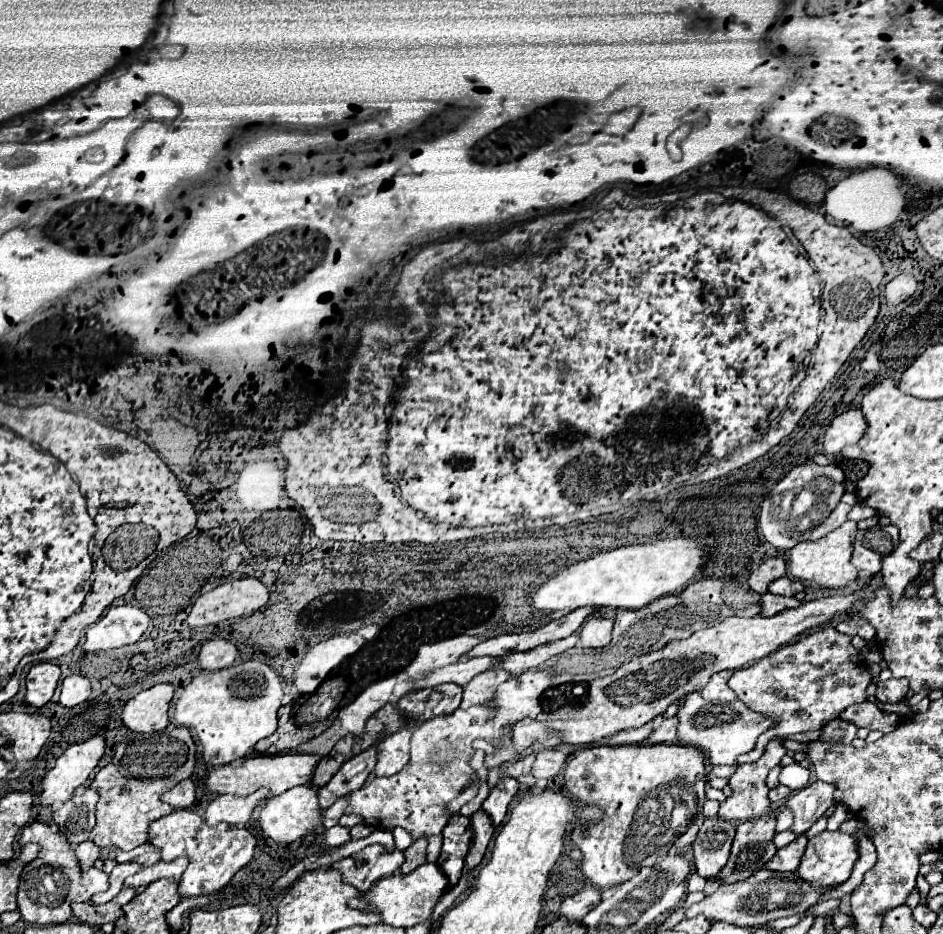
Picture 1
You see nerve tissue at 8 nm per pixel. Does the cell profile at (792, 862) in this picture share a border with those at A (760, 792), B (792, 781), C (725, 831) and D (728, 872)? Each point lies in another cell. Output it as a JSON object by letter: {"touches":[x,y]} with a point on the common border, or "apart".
{"A":"apart","B":"apart","C":"apart","D":{"touches":[770,859]}}

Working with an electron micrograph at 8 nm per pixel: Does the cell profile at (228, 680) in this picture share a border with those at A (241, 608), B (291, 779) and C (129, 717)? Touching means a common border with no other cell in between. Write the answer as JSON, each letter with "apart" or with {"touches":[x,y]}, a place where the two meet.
{"A":"apart","B":{"touches":[229,763]},"C":{"touches":[170,708]}}

